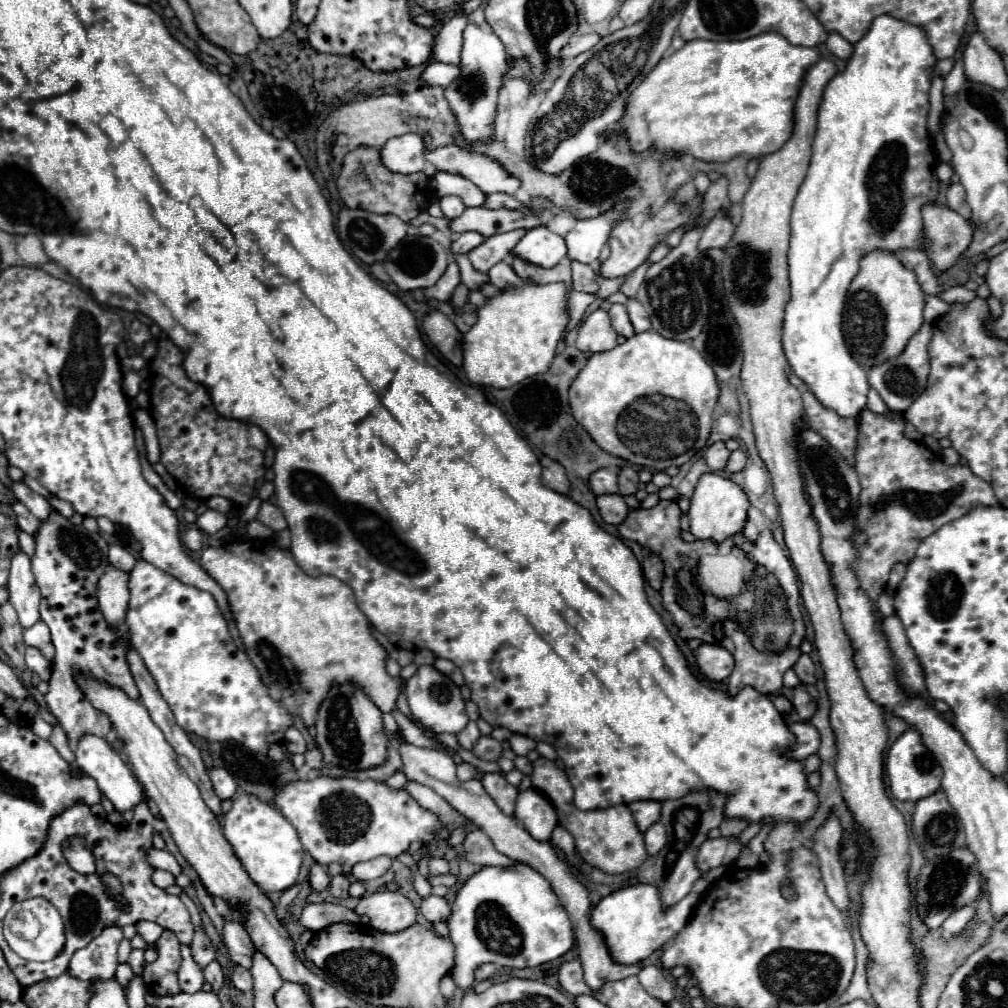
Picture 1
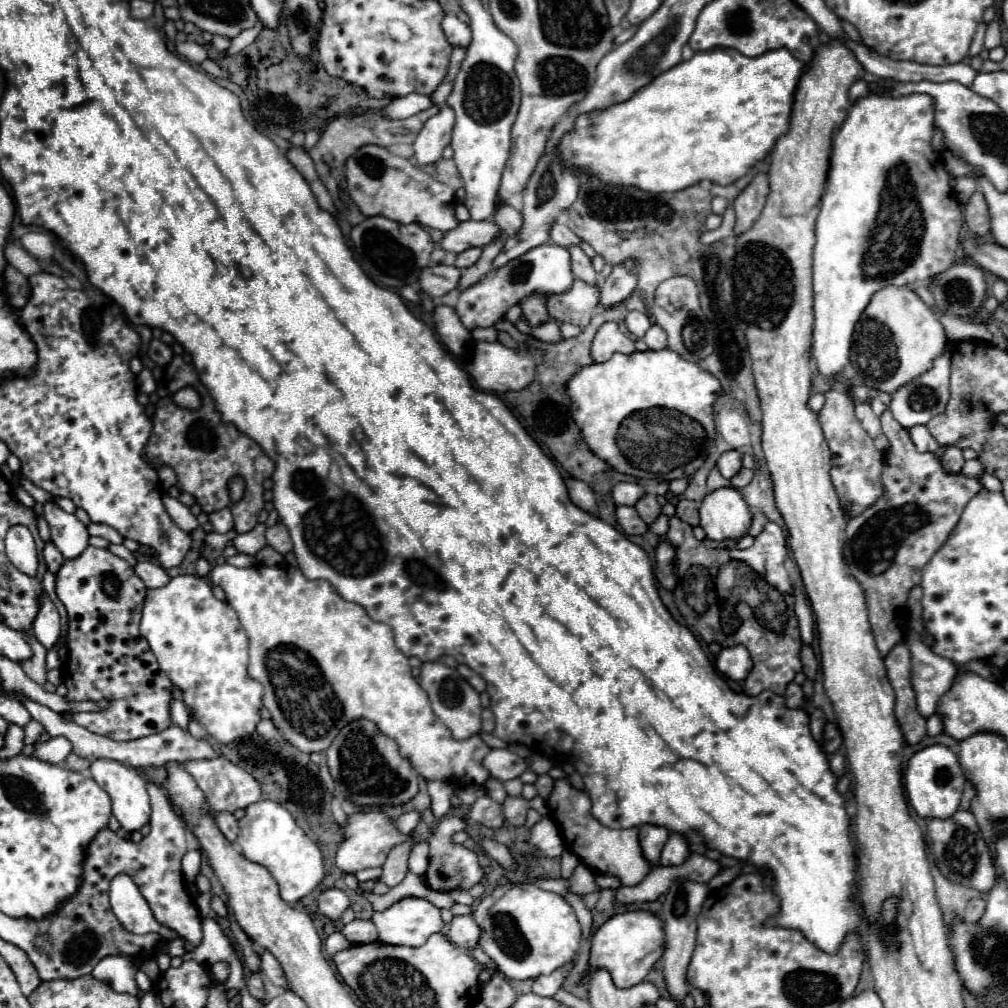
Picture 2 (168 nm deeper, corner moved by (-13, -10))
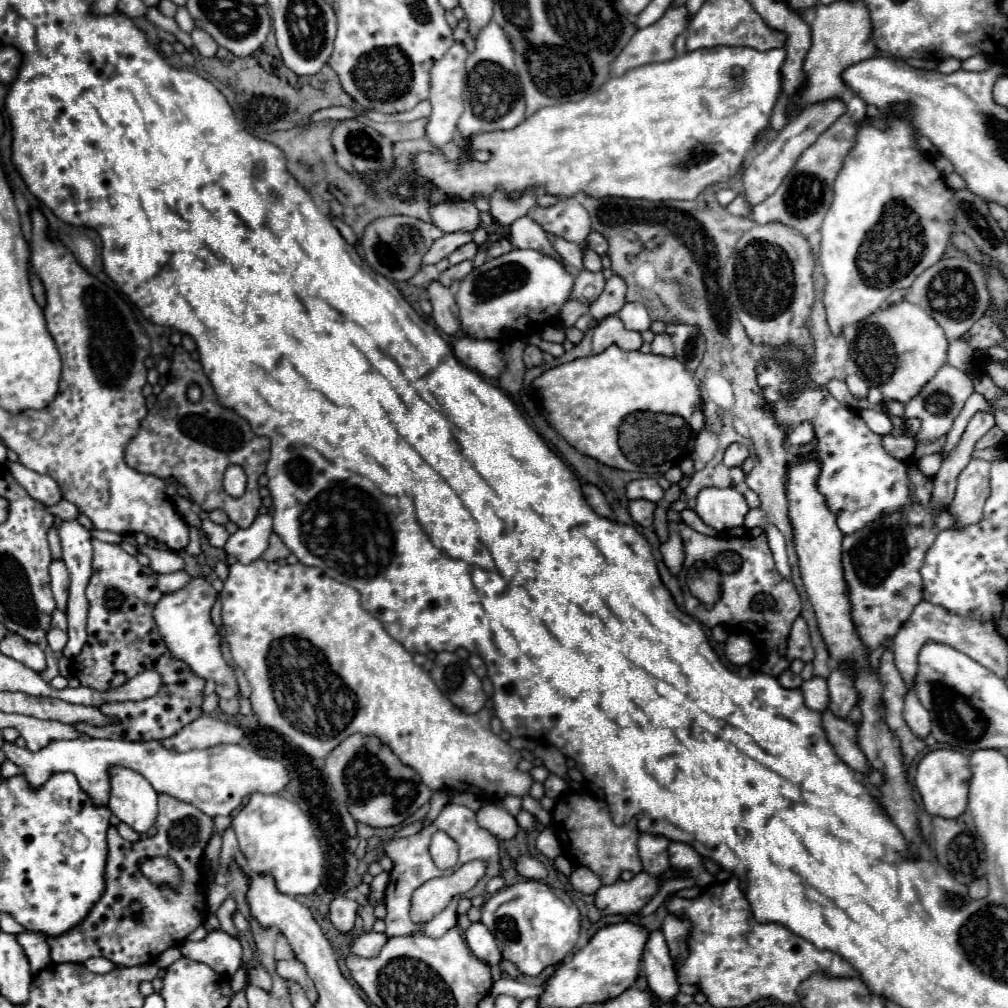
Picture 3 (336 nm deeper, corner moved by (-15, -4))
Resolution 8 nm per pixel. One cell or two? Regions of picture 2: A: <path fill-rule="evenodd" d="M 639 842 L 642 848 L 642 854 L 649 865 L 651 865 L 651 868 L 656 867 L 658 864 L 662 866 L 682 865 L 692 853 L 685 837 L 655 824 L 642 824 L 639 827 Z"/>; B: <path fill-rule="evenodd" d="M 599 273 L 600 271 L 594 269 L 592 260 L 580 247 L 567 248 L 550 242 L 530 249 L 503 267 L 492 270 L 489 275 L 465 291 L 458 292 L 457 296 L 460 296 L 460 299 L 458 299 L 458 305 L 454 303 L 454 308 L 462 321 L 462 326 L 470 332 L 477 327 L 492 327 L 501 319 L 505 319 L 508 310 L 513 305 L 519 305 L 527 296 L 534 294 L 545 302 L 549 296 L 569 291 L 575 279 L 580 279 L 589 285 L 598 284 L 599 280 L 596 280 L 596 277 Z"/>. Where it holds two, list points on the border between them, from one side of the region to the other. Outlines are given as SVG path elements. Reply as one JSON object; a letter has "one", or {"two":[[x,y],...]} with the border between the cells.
{"A":{"two":[[671,832],[661,848],[658,859],[659,863]]},"B":{"two":[[567,248],[571,272],[575,278]]}}

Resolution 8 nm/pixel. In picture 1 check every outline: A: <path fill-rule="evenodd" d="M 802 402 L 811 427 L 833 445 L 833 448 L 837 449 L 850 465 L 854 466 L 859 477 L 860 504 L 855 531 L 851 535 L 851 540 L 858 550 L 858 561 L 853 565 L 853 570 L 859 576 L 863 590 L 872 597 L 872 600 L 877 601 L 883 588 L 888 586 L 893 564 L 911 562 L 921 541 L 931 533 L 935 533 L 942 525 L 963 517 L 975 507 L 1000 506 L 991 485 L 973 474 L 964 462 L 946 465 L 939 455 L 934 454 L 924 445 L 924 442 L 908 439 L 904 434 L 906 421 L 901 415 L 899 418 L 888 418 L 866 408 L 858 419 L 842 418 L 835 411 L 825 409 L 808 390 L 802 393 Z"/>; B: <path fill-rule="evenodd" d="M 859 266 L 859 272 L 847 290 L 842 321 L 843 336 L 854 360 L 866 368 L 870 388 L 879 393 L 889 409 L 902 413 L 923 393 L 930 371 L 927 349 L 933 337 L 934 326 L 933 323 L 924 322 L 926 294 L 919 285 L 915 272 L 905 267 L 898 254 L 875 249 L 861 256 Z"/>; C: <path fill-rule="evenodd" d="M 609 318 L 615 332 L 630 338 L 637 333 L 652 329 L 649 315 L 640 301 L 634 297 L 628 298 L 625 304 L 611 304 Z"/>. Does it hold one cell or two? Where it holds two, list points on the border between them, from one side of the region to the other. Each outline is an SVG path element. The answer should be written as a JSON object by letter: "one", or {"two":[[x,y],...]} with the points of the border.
{"A":{"two":[[857,419],[856,443],[853,453],[854,465]]},"B":{"two":[[924,322],[908,339],[898,354],[878,364],[873,364],[867,370]]},"C":{"two":[[624,304],[629,319],[635,334]]}}

